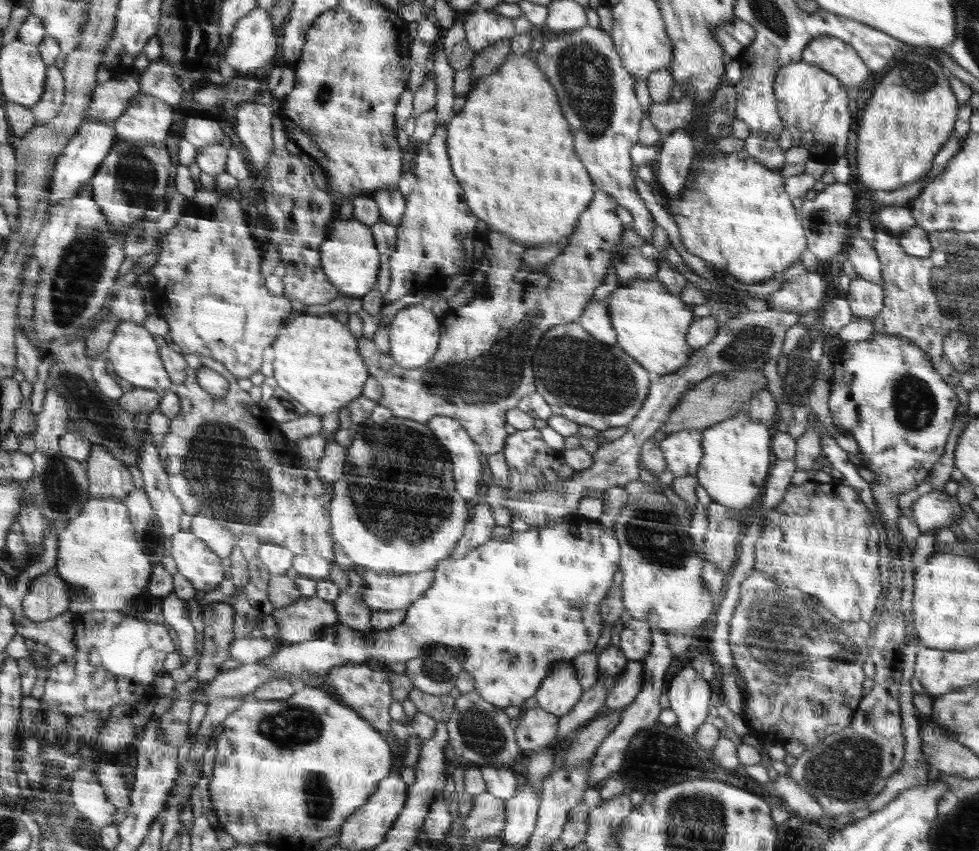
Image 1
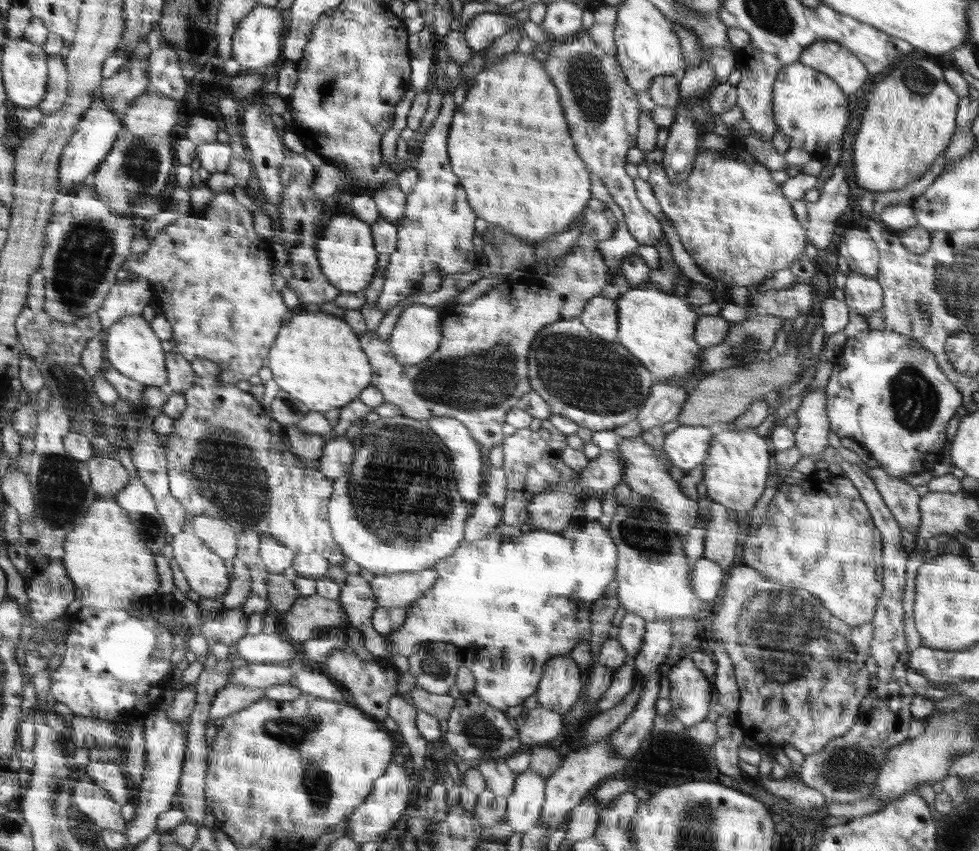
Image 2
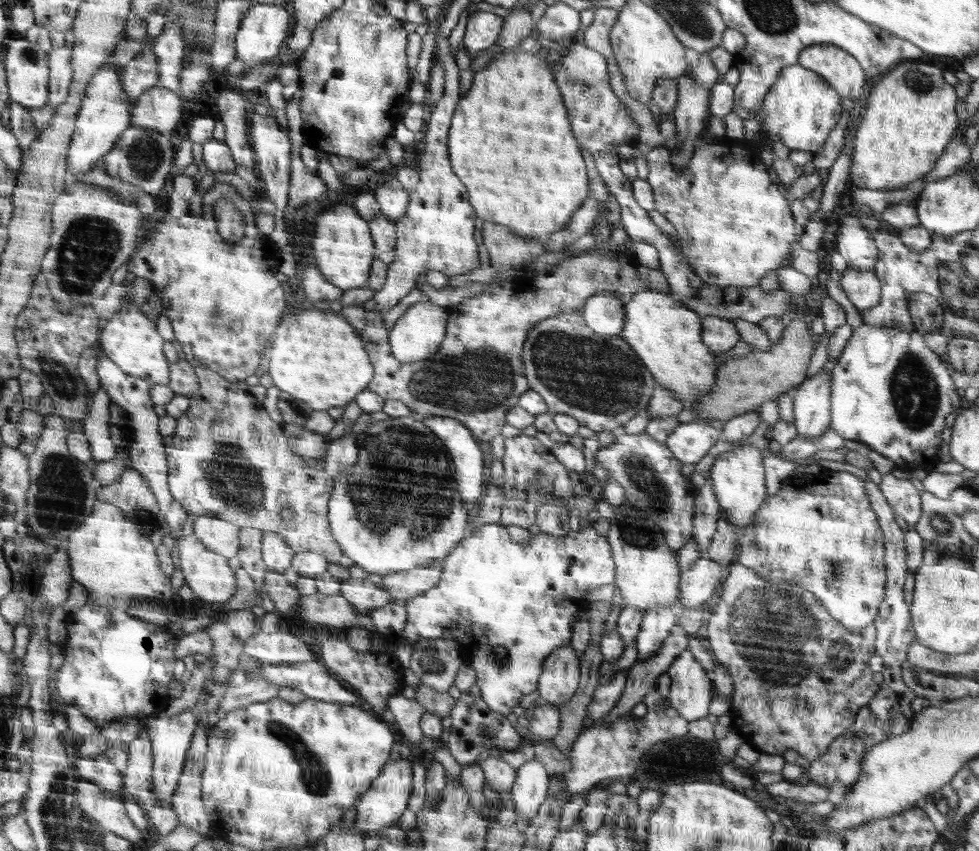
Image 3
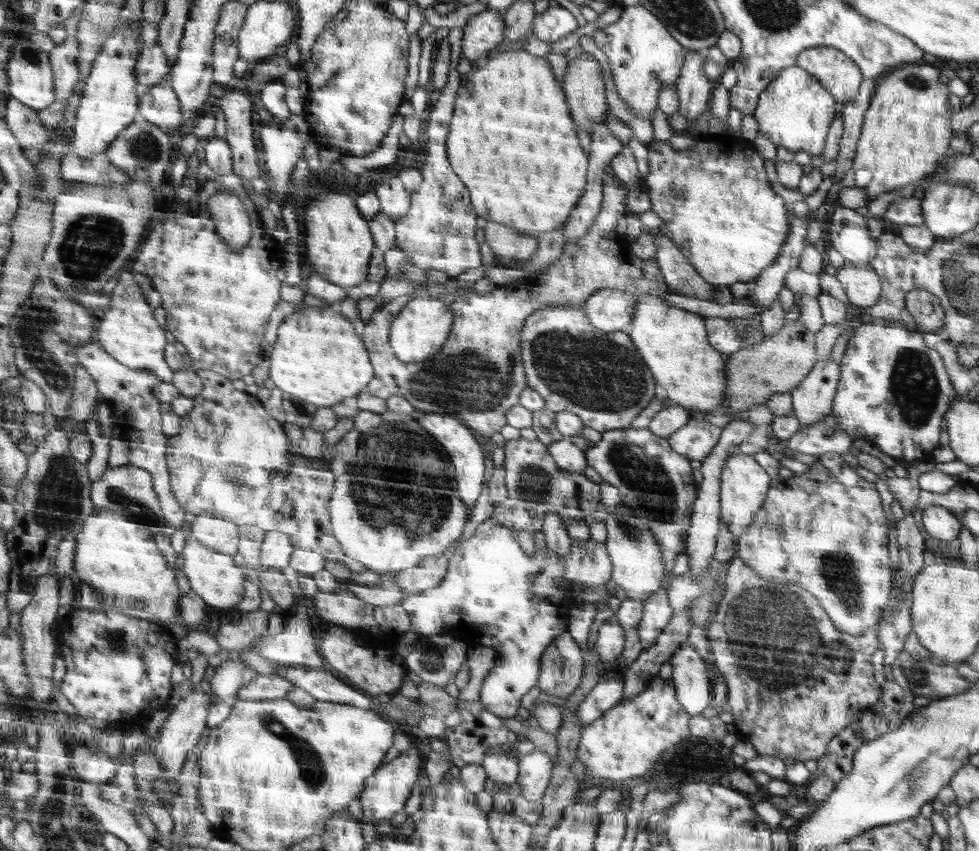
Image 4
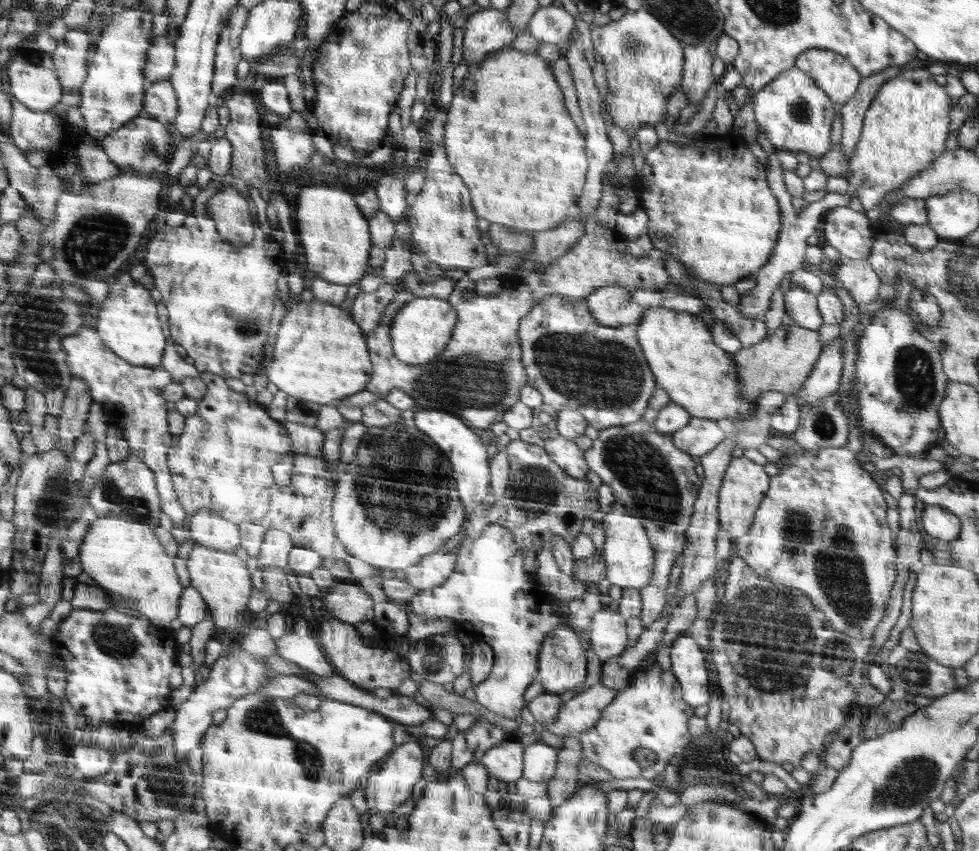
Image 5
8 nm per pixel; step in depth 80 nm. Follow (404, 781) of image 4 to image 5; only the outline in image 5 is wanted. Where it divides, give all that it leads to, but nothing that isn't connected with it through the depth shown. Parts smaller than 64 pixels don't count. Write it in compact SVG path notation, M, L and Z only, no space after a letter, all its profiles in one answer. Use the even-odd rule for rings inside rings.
M414 738L397 746L392 751L392 756L388 756L388 760L382 762L377 770L374 770L372 776L368 777L367 786L365 788L366 802L369 808L369 814L380 812L382 816L387 816L410 798L412 794L412 786L420 780L422 776L422 768L424 768L424 756L420 746L414 742Z

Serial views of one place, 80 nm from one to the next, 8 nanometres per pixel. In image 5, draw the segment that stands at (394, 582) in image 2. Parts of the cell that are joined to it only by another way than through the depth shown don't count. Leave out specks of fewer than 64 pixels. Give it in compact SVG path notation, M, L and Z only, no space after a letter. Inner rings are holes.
M457 548L448 554L437 552L422 560L424 564L416 564L414 568L406 568L406 582L419 588L420 591L440 586L455 571Z

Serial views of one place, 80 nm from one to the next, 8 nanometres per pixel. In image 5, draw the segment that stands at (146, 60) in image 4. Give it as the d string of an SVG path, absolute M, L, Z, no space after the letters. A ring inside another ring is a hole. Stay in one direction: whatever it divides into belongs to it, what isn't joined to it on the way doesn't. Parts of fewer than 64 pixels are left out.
M155 37L147 52L146 84L168 79L172 74L175 59L175 41L168 37Z

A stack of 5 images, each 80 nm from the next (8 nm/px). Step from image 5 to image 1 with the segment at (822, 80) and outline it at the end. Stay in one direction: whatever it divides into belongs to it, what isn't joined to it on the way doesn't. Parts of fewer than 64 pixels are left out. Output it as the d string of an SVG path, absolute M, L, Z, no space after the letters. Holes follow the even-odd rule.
M822 35L815 39L803 52L802 60L839 77L855 93L868 76L868 68L859 53L836 36Z

